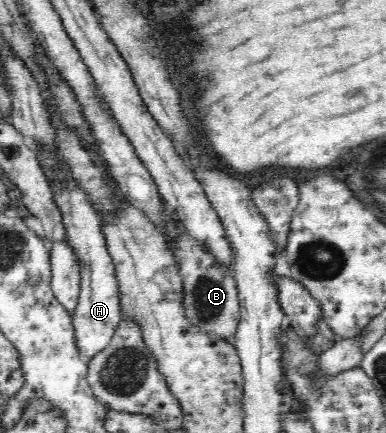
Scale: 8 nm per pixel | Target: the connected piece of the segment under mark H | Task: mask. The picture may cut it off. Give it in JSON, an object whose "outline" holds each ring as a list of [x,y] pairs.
{"outline":[[[60,155],[58,166],[60,167],[56,167],[56,170],[60,170],[60,174],[64,177],[58,178],[57,182],[50,180],[49,175],[45,175],[45,177],[49,179],[54,201],[62,214],[67,241],[74,248],[81,267],[81,292],[79,293],[78,307],[74,309],[72,316],[78,353],[84,360],[89,361],[102,349],[108,347],[123,317],[120,308],[119,283],[98,213],[92,208],[86,192],[80,188],[78,182],[74,181],[71,168],[62,155]]]}

